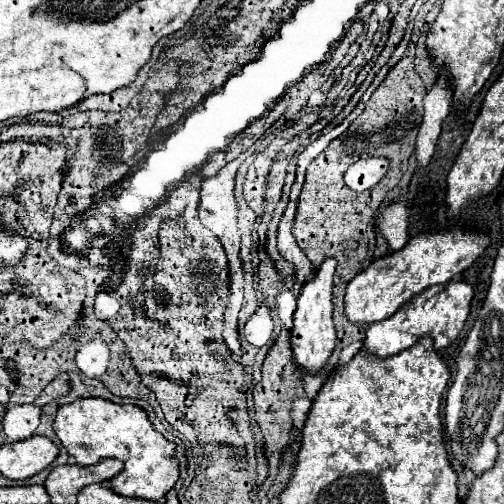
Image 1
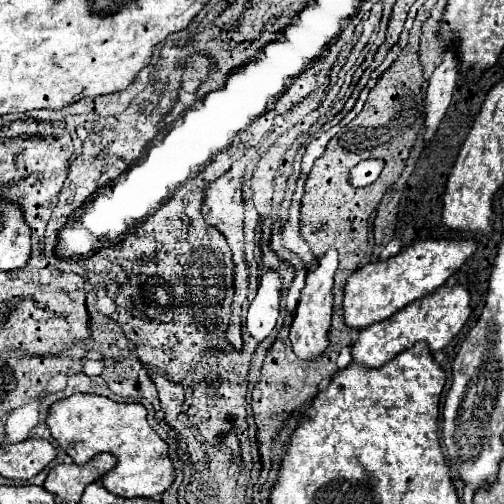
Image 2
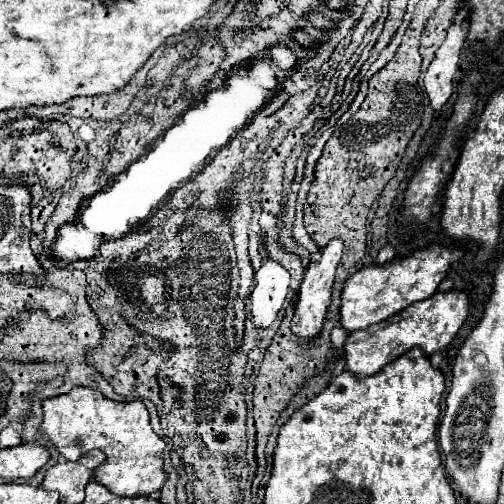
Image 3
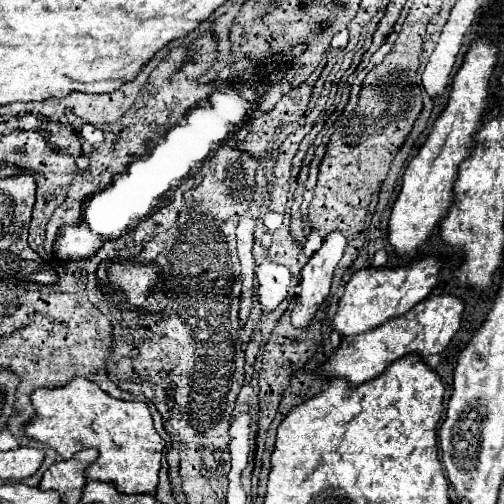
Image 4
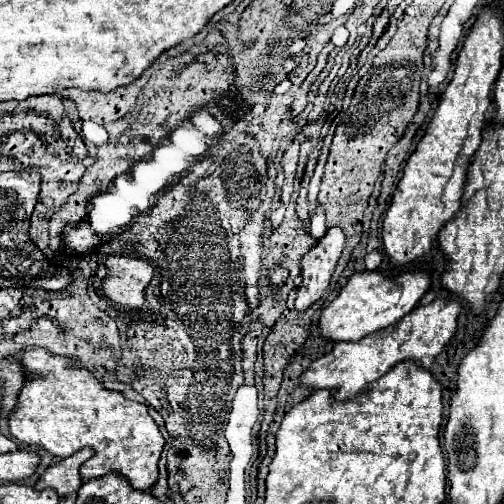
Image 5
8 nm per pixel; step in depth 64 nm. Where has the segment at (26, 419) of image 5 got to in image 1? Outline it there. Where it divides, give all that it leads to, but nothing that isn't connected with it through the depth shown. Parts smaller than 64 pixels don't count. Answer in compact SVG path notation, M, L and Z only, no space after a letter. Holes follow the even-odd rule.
M80 398L60 406L54 430L62 446L80 466L92 466L104 458L122 460L124 472L110 480L114 492L120 496L158 502L172 490L180 476L178 460L174 456L176 444L156 432L146 412L138 406L114 404L104 398Z

